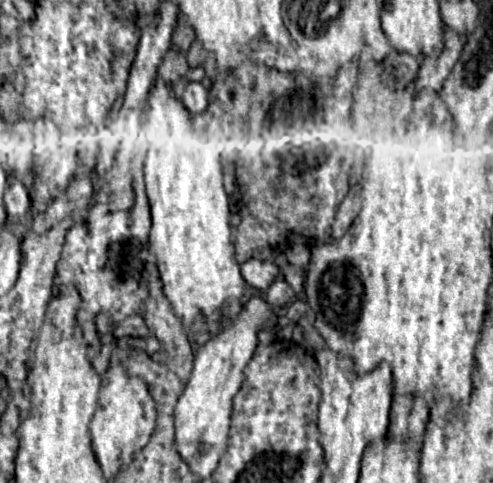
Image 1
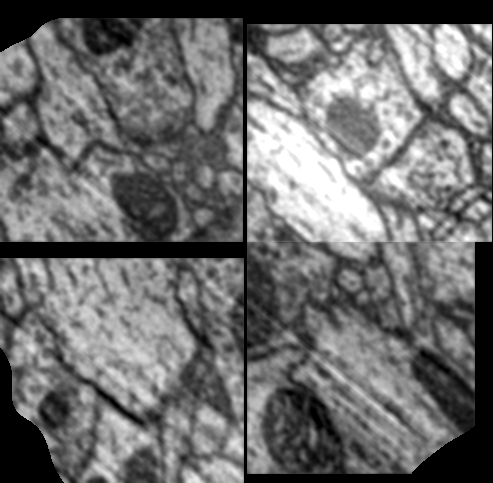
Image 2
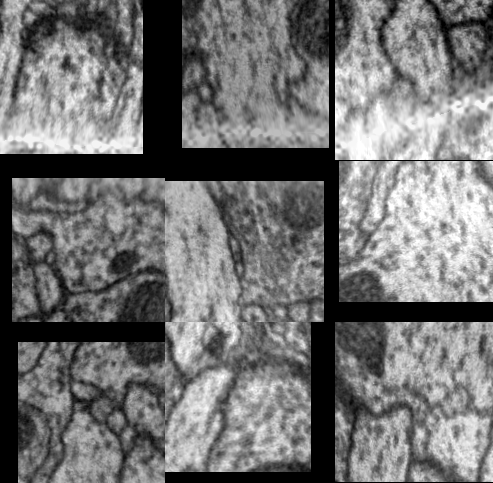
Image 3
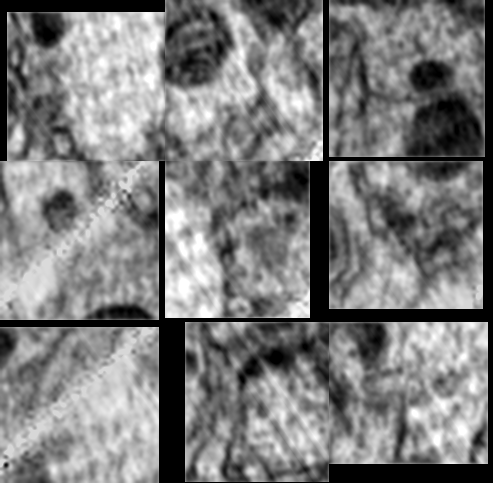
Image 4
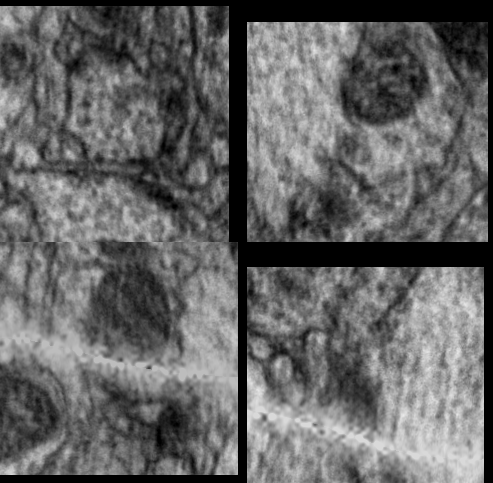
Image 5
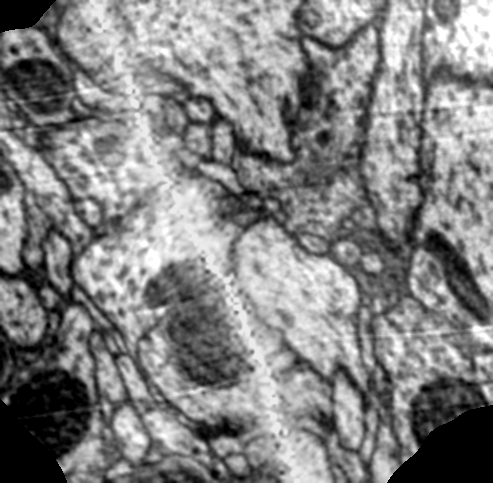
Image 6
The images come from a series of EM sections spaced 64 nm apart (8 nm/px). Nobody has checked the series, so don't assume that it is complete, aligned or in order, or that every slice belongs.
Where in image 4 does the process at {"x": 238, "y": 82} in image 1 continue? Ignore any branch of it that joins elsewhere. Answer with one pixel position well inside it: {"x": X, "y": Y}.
{"x": 289, "y": 214}

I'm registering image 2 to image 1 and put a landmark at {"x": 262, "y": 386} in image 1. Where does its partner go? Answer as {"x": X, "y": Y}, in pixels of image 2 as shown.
{"x": 167, "y": 90}

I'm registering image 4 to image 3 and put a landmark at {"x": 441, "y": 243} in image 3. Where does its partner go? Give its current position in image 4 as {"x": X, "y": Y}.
{"x": 111, "y": 439}

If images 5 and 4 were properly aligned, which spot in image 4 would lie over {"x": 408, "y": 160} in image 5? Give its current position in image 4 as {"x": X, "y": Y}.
{"x": 217, "y": 124}

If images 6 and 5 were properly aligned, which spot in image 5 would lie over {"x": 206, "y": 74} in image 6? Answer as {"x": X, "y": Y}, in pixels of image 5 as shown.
{"x": 255, "y": 144}

